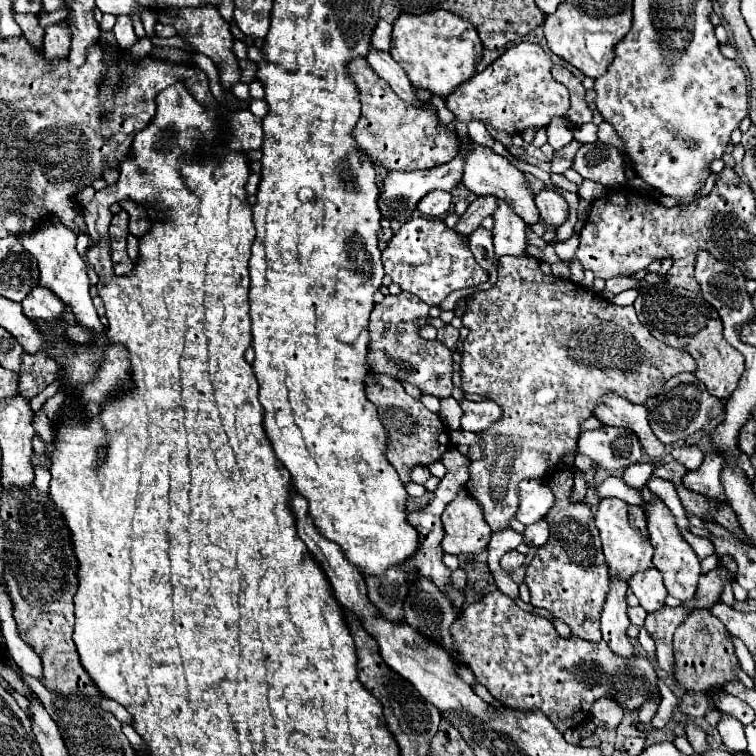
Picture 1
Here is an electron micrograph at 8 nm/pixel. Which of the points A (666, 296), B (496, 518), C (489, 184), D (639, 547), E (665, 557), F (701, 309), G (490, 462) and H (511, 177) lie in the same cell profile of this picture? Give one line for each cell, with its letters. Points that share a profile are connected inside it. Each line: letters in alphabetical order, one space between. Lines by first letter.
A F
B G
C H
D
E

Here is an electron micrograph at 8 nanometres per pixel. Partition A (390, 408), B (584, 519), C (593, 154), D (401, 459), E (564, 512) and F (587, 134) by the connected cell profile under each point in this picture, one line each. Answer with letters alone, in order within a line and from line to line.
A D
B E
C
F

